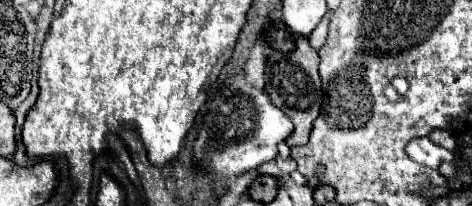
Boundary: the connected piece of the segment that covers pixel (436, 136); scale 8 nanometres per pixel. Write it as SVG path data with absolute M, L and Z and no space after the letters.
M436 129L436 131L432 131L430 135L428 135L436 145L440 145L440 147L444 147L444 149L448 149L448 151L456 151L456 135L452 133L452 131L442 131L442 129Z

